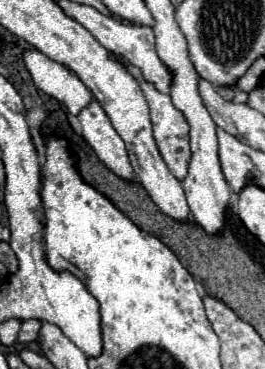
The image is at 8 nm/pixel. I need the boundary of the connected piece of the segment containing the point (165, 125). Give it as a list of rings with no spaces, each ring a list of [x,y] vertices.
[[[140,81],[144,97],[150,105],[150,117],[154,127],[154,139],[162,159],[176,179],[184,179],[188,173],[190,147],[188,147],[188,123],[182,113],[172,105],[170,95],[158,93],[150,83]]]

